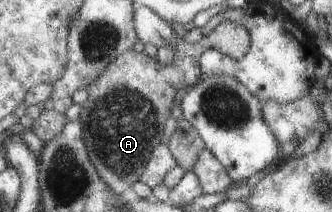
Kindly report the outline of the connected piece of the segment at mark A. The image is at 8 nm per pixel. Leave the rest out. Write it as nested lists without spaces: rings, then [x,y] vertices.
[[[224,20],[195,44],[179,38],[172,49],[171,62],[163,67],[155,58],[146,56],[144,51],[127,49],[108,63],[104,71],[85,87],[87,98],[79,105],[78,117],[83,123],[83,140],[98,177],[114,194],[120,194],[139,181],[150,152],[160,144],[174,97],[200,80],[199,55],[212,48],[232,59],[238,59],[249,48],[248,32],[242,25]]]

